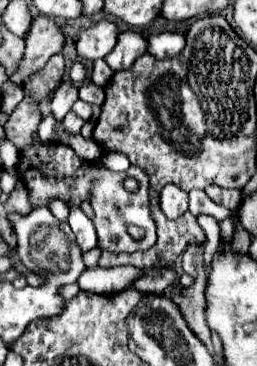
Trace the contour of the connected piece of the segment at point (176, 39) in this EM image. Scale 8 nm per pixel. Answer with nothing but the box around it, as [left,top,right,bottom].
[147,33,185,59]

